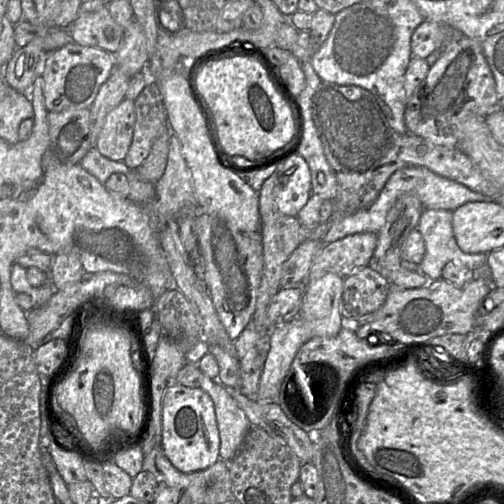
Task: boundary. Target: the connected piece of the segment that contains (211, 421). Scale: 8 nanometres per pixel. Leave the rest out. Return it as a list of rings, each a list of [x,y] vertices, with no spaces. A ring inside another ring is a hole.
[[[171,382],[162,402],[161,447],[171,464],[182,473],[207,469],[219,459],[220,437],[214,403],[201,388]]]

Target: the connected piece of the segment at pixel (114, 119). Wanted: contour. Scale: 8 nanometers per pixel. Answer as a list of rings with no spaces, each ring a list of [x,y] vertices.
[[[124,98],[107,114],[94,147],[110,160],[123,161],[132,143],[134,126],[134,101]]]

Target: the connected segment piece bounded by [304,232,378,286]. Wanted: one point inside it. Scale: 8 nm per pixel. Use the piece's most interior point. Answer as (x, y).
(343, 257)

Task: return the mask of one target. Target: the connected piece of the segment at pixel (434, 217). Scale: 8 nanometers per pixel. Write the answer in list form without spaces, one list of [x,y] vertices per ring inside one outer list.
[[[424,210],[417,229],[425,242],[425,255],[419,268],[432,280],[442,279],[443,267],[449,262],[474,271],[487,263],[486,253],[469,254],[459,248],[452,229],[452,211]]]

